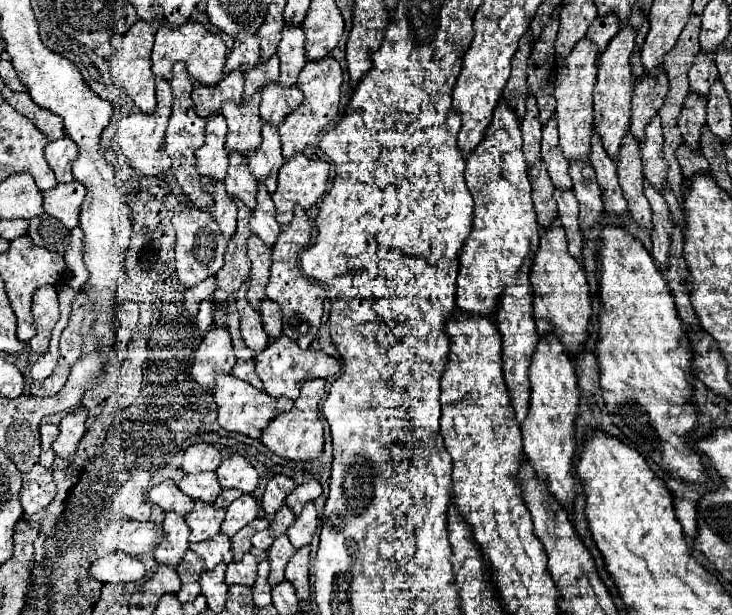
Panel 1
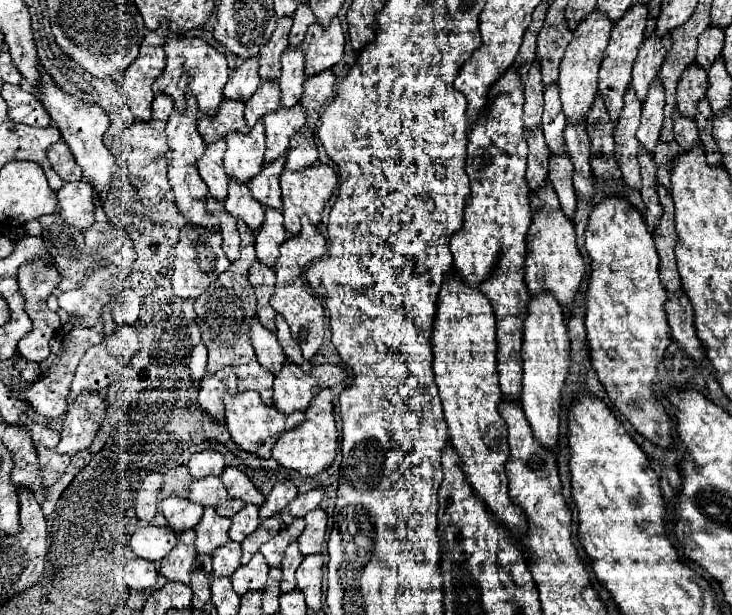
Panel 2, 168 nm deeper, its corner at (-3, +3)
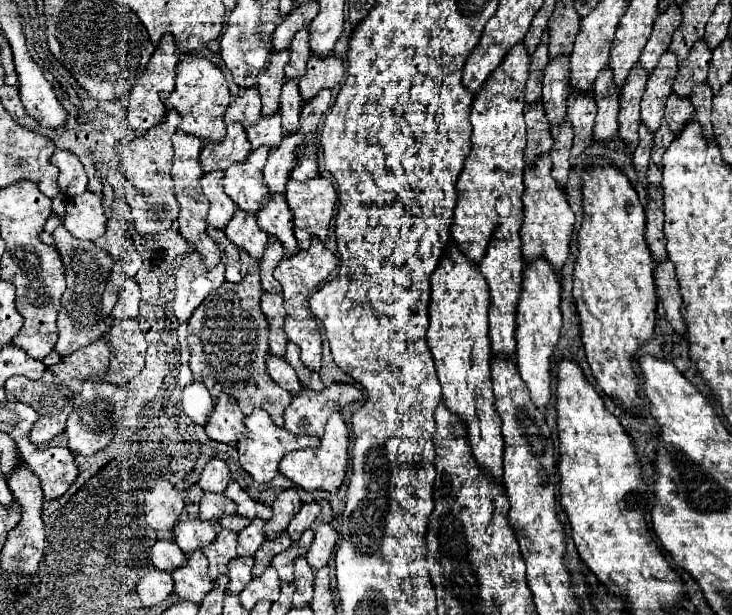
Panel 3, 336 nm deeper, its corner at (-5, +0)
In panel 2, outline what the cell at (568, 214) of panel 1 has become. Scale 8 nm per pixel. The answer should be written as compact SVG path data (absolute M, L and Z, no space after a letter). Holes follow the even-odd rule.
M566 151L562 155L552 155L550 157L550 175L548 181L552 183L558 199L560 199L560 207L564 211L564 215L568 219L574 219L576 213L576 193L572 187L572 163L566 155Z

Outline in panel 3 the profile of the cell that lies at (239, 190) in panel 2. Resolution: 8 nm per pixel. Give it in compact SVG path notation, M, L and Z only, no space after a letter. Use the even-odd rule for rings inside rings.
M236 210L232 222L226 226L224 232L236 248L246 250L254 260L262 258L268 244L268 236L260 230L254 216L244 214L242 210Z

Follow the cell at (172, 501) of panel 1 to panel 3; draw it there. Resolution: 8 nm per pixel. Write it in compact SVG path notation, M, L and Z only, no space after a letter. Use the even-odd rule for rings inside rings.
M182 520L180 526L174 526L176 532L176 544L184 554L192 554L196 550L202 550L204 546L210 546L216 540L216 528L210 522L202 520Z

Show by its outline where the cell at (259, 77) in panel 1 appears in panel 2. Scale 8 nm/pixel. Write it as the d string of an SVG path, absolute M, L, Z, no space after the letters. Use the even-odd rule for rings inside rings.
M262 79L258 91L246 101L246 123L252 127L260 117L266 115L266 111L276 111L280 107L280 87L278 81Z

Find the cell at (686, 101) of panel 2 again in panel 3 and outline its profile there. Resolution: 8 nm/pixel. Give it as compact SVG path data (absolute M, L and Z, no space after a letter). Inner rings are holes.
M704 38L698 40L692 46L688 58L680 64L678 76L674 80L674 92L680 94L680 96L690 96L692 86L696 86L700 82L706 82L710 58L712 58L712 50L708 50L706 40Z

